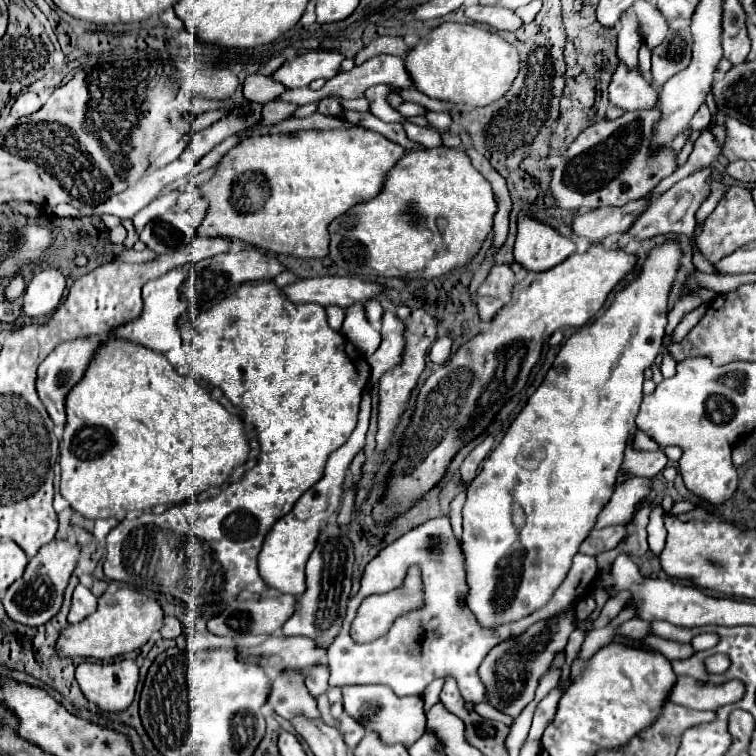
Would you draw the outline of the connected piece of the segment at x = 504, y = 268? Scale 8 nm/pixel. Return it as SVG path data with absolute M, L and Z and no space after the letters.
M495 264L487 274L485 282L479 286L477 294L491 298L507 298L511 294L513 282L515 282L513 270L507 264Z

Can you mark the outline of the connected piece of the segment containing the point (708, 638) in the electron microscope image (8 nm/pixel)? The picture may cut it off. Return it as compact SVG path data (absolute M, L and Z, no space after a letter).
M699 634L699 636L695 636L693 638L693 648L695 650L707 650L707 648L713 648L715 644L717 644L717 636L715 634Z

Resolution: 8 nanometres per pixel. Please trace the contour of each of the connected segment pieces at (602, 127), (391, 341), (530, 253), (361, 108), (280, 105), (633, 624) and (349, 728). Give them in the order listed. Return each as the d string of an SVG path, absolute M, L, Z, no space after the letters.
M635 110L625 112L621 118L611 122L597 122L595 126L585 128L565 150L561 162L551 172L549 192L555 198L557 206L563 210L593 210L601 206L625 206L629 202L645 198L663 178L675 172L675 154L671 148L663 148L655 156L649 156L649 138L655 120L659 118L659 110Z
M393 312L383 314L383 328L381 328L381 346L379 350L367 358L371 366L371 378L377 378L381 372L397 366L401 362L403 352L403 322L397 320Z
M521 212L517 224L515 260L529 272L551 270L575 252L575 244L569 238L559 236L551 226L533 220Z
M334 96L334 98L341 102L341 105L349 110L354 110L358 112L367 112L369 111L369 102L365 97L361 97L354 100L343 100L342 98L337 98L337 96Z
M267 102L263 106L263 124L277 124L285 120L297 106L291 102Z
M629 620L629 622L623 622L619 628L617 628L617 634L615 636L625 636L625 638L633 638L633 640L639 640L643 636L649 634L649 624L643 622L643 620Z
M347 714L341 716L339 730L343 732L343 738L345 738L345 744L349 746L349 750L355 750L357 744L361 742L361 738L365 736L365 728L361 726L361 722L357 722L355 718L349 718Z

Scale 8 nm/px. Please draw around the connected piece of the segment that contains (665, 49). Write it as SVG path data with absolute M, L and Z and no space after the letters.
M677 30L663 44L653 48L651 56L651 72L657 86L665 84L671 76L685 70L691 62L691 32Z

